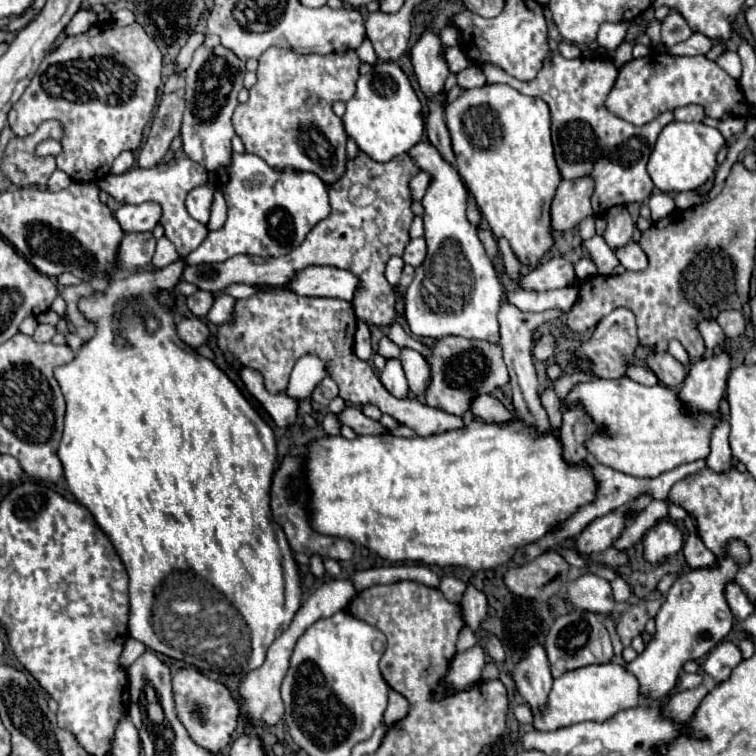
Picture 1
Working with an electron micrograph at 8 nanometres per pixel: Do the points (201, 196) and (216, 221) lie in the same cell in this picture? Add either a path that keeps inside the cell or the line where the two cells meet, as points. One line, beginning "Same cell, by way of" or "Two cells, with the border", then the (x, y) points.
Two cells, with the border (207, 224), (210, 220), (215, 187)

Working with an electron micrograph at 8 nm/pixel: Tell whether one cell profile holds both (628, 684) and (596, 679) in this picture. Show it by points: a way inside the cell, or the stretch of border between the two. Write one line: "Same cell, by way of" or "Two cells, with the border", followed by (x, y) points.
Same cell, by way of (614, 674)

